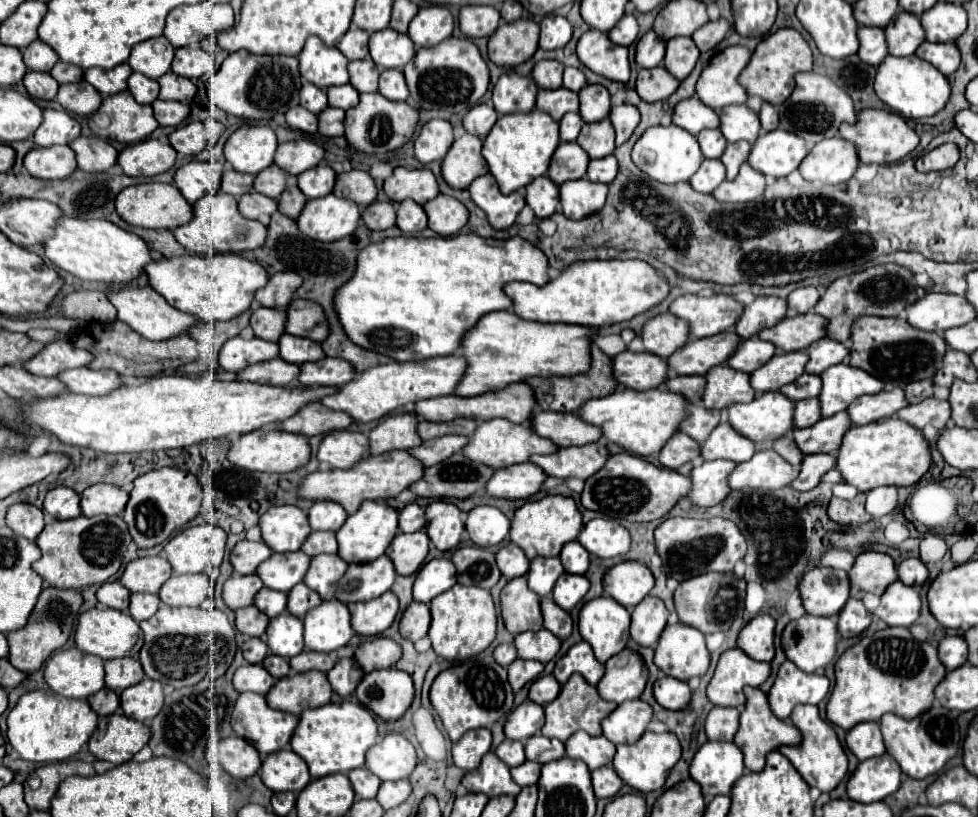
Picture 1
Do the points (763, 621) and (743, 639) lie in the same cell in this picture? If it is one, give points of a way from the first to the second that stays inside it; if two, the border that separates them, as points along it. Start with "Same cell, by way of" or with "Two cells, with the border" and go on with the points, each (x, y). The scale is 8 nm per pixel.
Same cell, by way of (754, 629)

